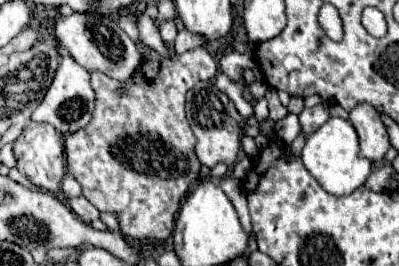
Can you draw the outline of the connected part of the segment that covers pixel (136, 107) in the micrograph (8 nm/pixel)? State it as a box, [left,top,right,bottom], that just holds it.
[64,42,218,240]

